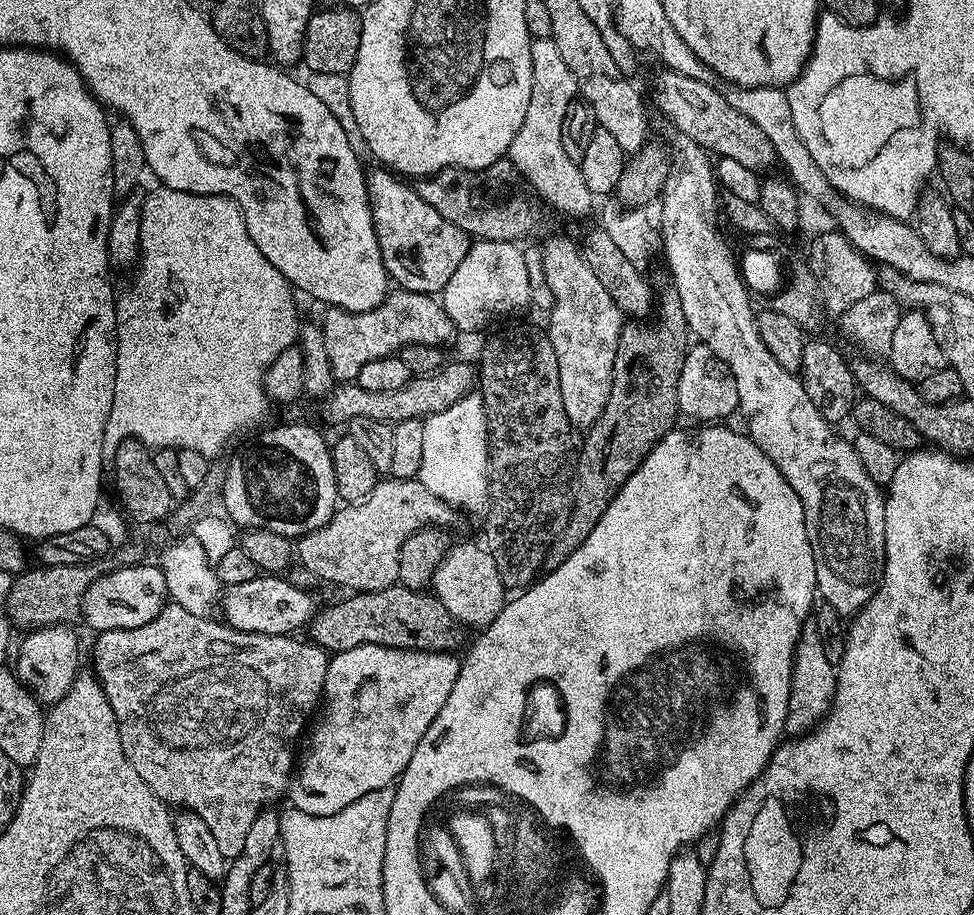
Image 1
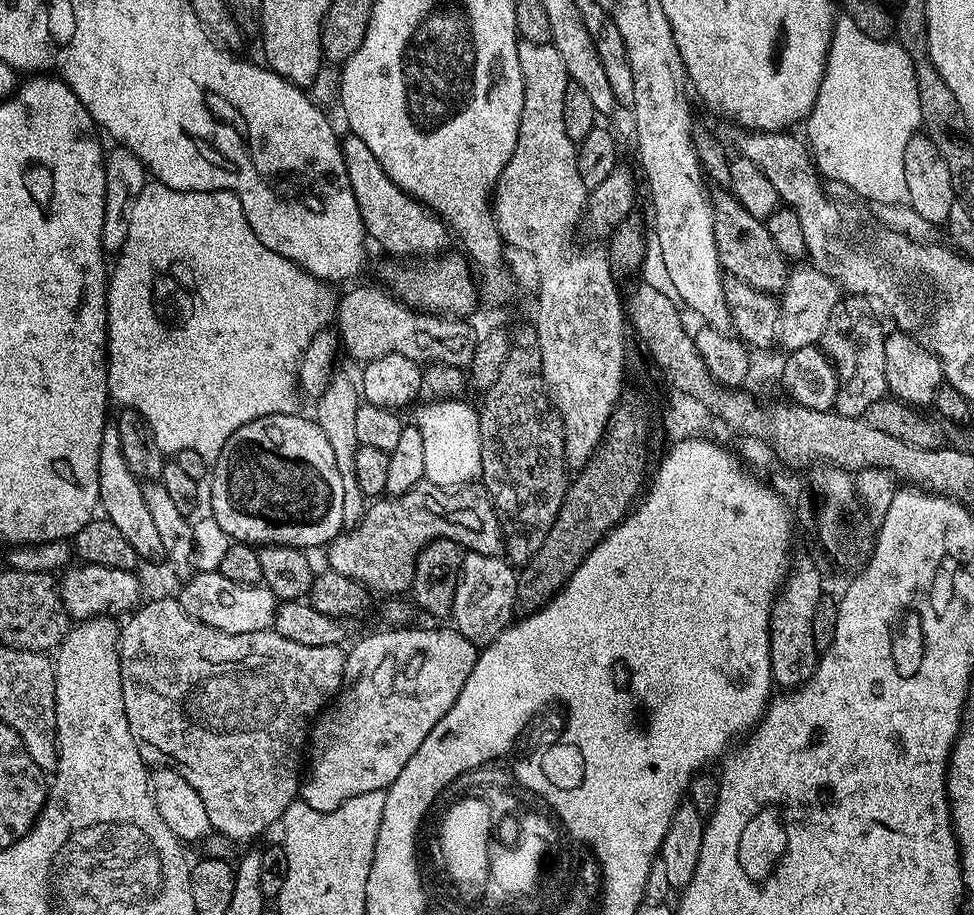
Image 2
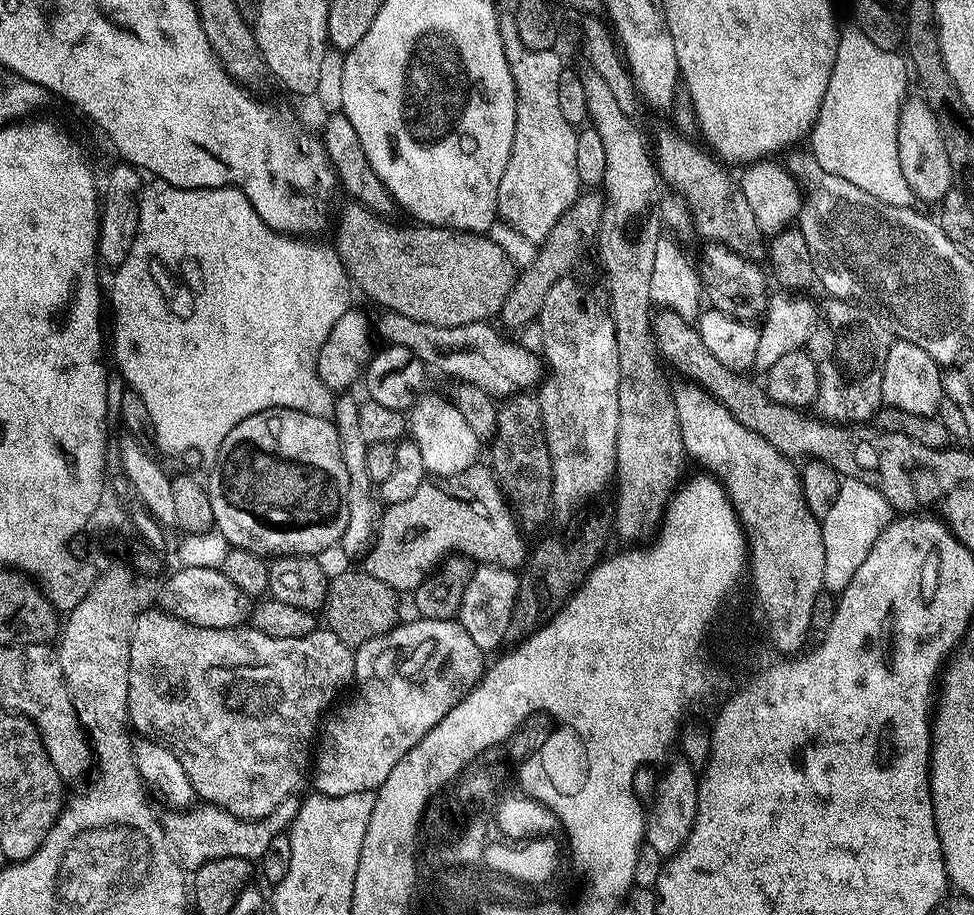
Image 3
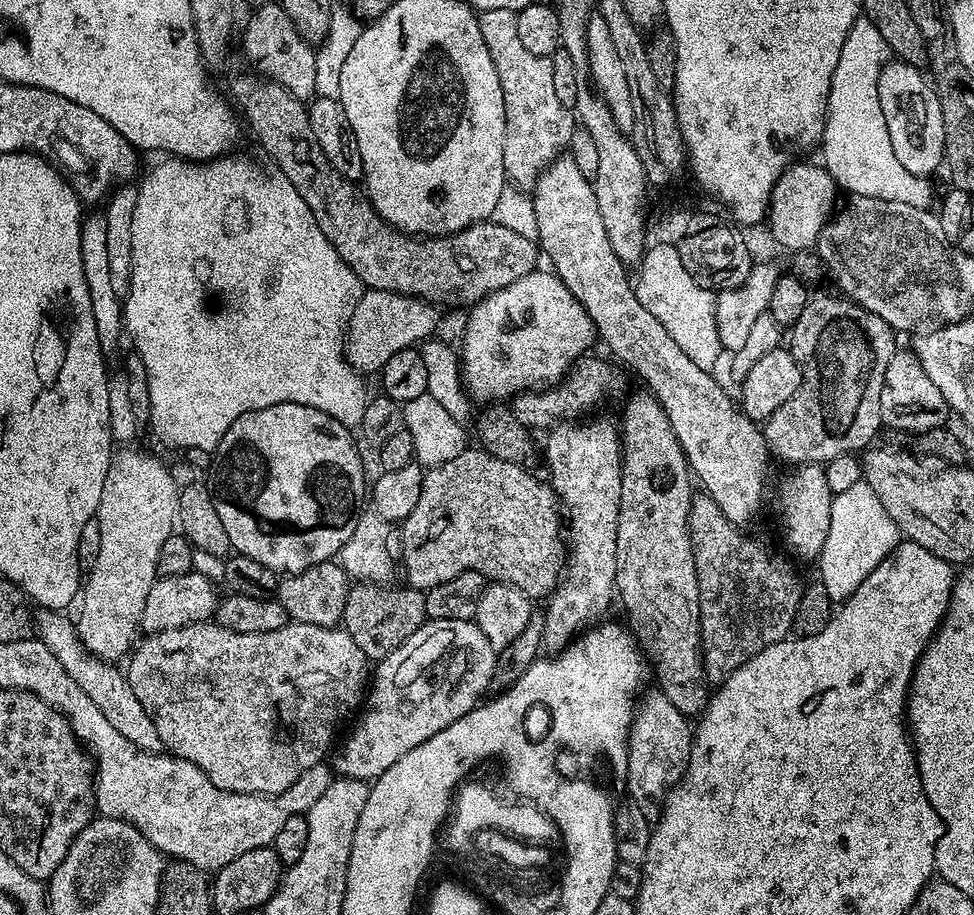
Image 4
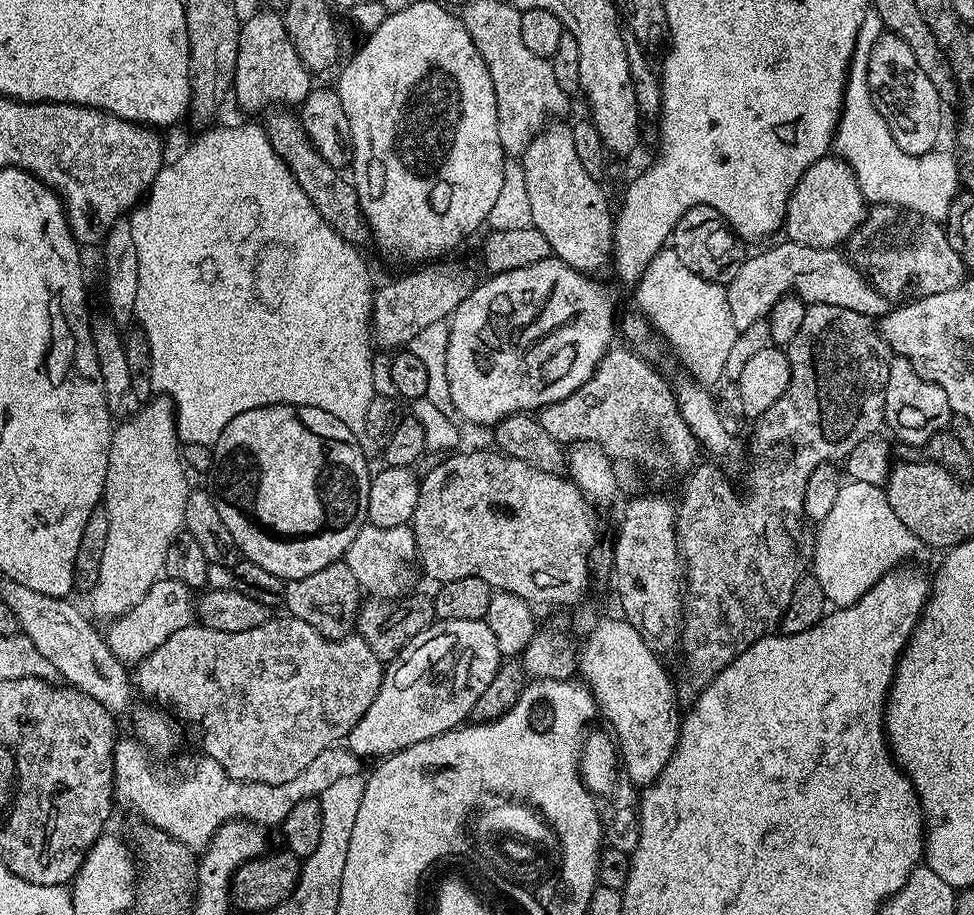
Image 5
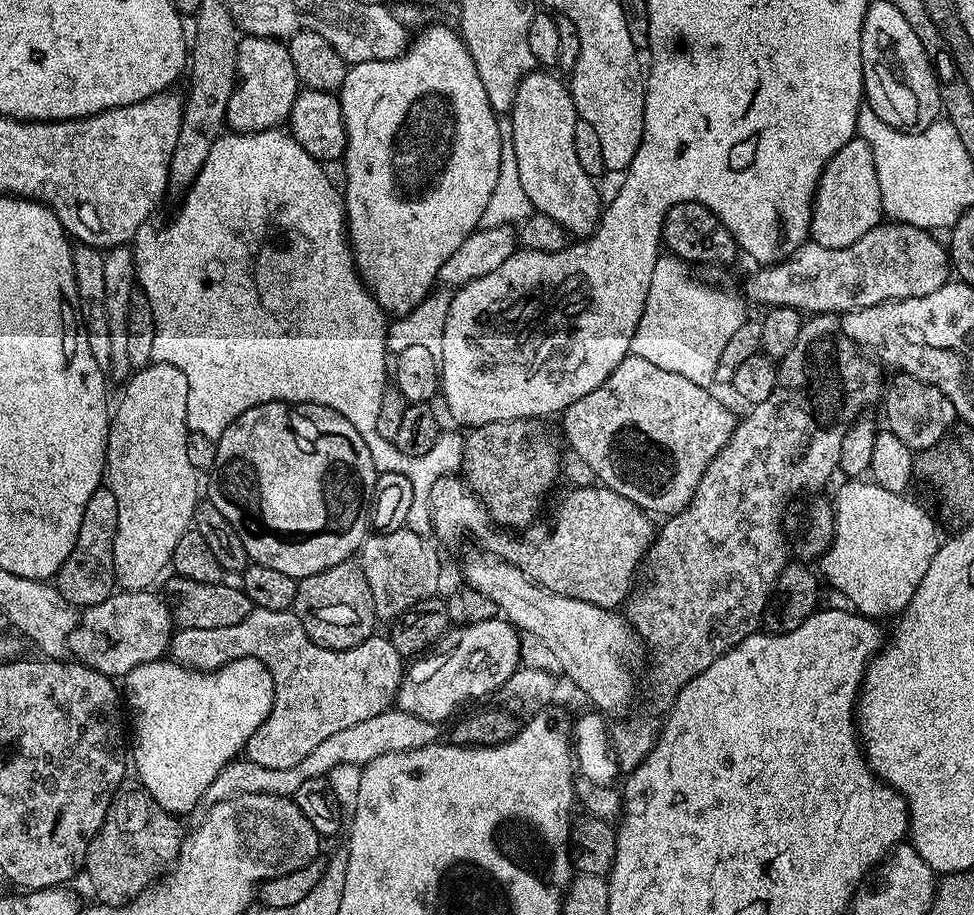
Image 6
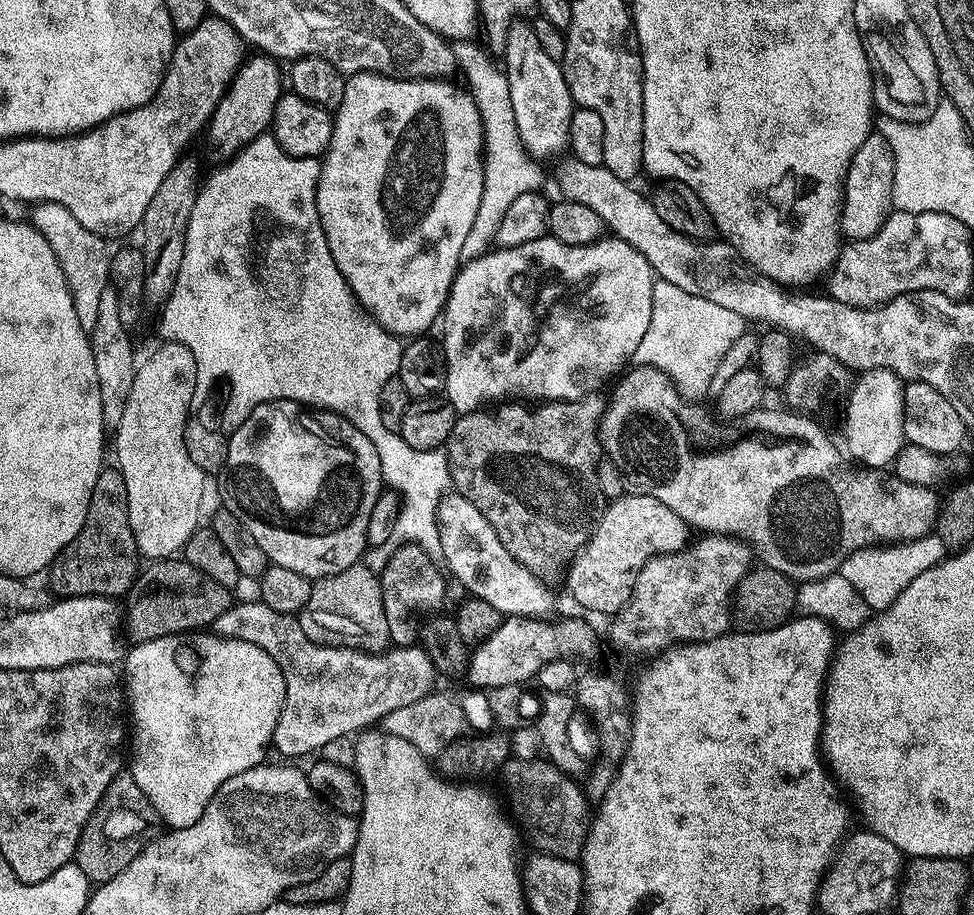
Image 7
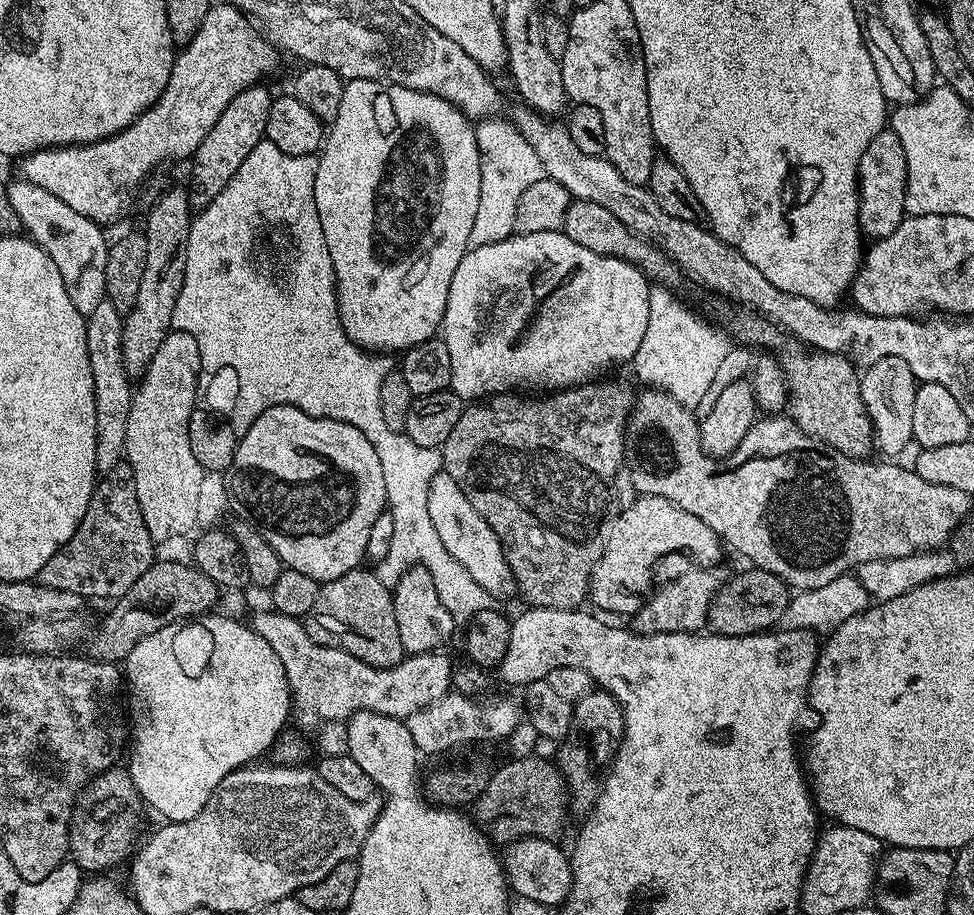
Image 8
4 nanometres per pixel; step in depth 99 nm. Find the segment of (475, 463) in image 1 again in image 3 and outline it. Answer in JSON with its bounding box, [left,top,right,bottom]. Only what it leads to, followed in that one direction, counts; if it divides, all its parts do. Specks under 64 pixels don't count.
[410,394,482,478]

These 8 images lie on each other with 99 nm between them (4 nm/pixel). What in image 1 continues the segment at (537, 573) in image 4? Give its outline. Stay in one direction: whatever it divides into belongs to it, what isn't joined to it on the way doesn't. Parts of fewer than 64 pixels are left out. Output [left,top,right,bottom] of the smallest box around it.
[294,478,457,593]

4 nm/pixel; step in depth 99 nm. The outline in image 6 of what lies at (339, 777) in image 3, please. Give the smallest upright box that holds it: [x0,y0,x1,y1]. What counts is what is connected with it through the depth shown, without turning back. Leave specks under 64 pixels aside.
[395,618,521,725]

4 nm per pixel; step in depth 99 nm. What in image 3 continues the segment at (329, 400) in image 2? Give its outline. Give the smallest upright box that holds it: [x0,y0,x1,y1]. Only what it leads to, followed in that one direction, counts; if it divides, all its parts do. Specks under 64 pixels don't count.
[334,394,378,558]

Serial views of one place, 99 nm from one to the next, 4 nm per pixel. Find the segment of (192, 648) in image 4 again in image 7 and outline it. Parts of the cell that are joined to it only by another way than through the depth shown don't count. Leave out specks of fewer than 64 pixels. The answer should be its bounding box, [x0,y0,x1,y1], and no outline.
[211,600,438,756]

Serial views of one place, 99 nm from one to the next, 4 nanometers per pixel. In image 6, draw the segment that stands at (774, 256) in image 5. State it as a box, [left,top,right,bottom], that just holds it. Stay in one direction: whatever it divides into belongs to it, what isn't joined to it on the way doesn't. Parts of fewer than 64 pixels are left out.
[743,222,950,314]

